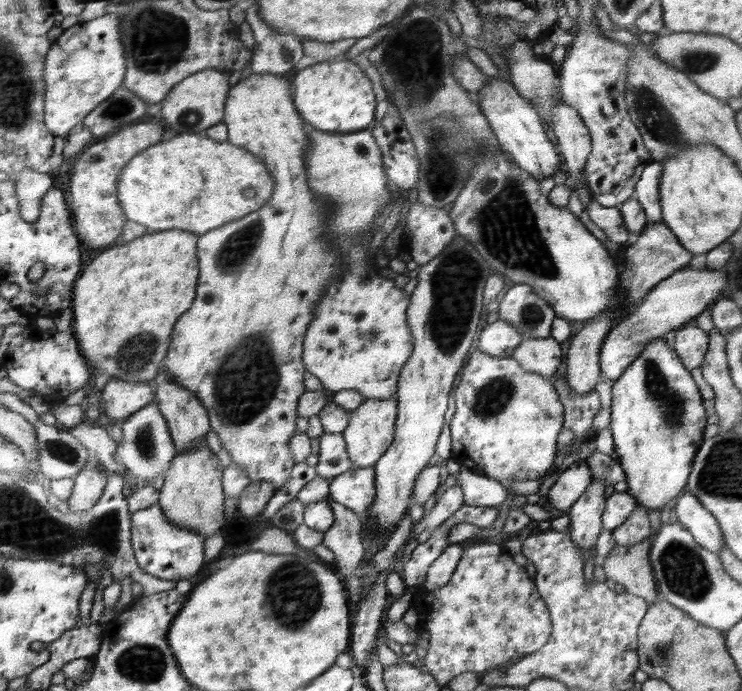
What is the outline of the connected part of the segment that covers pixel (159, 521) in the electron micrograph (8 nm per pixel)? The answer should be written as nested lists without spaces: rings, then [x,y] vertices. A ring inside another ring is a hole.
[[[158,502],[132,515],[135,553],[140,566],[163,580],[182,580],[196,576],[204,556],[204,536],[195,530],[178,526],[167,518],[166,510]]]

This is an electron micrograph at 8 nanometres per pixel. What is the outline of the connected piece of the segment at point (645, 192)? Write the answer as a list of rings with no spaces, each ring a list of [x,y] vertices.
[[[653,161],[648,165],[635,186],[635,193],[631,196],[632,199],[636,199],[639,202],[650,223],[662,221],[659,193],[662,171],[663,164],[658,161]]]

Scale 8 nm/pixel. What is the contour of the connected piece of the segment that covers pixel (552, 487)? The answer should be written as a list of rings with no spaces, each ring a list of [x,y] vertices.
[[[579,461],[570,465],[559,477],[551,480],[546,487],[550,506],[561,511],[569,510],[582,496],[592,479],[586,461]]]

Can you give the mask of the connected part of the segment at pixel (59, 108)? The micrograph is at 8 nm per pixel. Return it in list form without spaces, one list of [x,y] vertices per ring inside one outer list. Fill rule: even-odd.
[[[107,14],[96,20],[78,24],[63,31],[54,41],[47,58],[47,125],[57,136],[65,137],[83,127],[87,116],[105,104],[125,86],[128,72],[126,48],[122,44],[122,20],[118,14]]]

